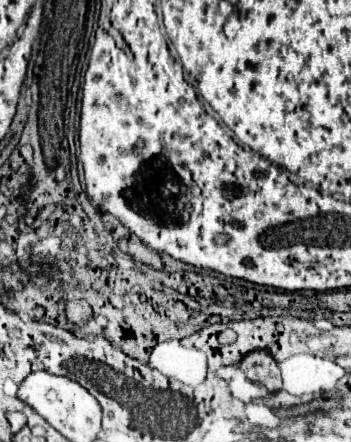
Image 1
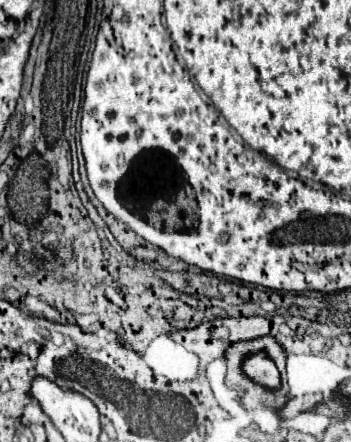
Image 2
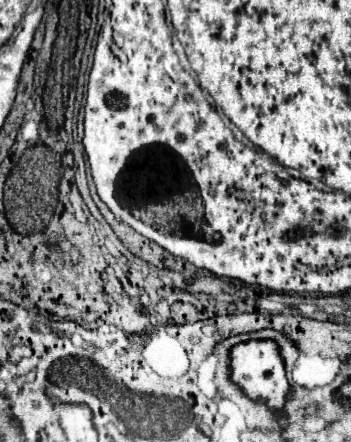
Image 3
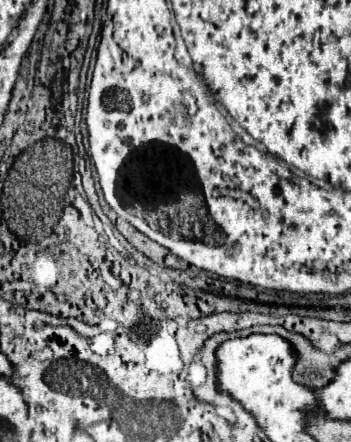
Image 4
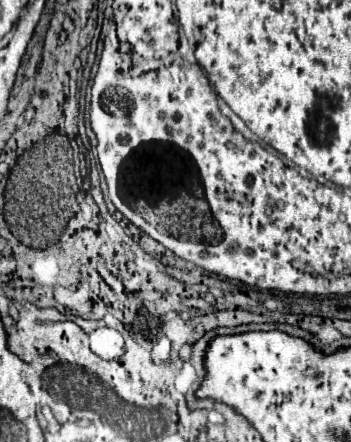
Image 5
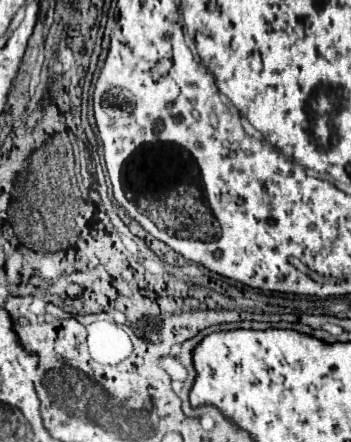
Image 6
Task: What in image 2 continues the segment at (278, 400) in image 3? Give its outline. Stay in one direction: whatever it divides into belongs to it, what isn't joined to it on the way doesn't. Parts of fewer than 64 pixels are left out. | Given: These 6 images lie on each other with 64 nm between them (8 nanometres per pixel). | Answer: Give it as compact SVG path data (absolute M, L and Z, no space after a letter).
M254 352L254 354L248 354L244 360L242 360L242 370L244 374L258 386L264 386L266 390L278 390L280 388L280 372L274 364L274 360L264 352Z

